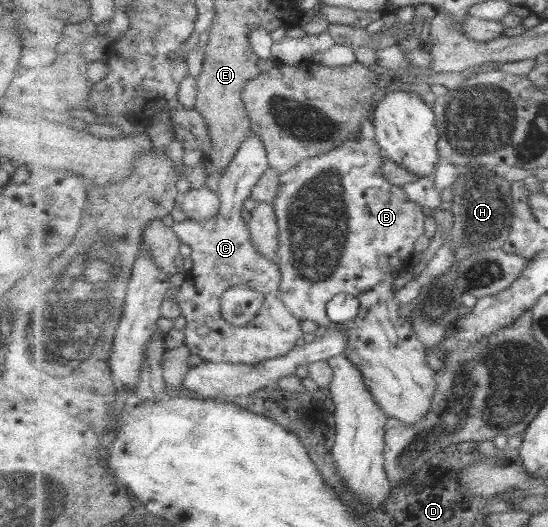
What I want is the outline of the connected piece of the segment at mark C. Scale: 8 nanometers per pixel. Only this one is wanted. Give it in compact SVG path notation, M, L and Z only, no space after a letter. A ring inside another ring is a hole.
M252 128L248 138L224 170L218 182L218 193L221 200L221 209L217 217L209 218L205 221L192 221L187 218L184 221L174 222L172 228L181 238L182 242L192 247L191 260L193 261L192 270L187 274L184 284L180 286L180 290L175 293L175 300L181 309L181 316L187 321L185 328L186 340L185 344L195 355L201 356L203 360L216 363L232 363L232 364L257 364L270 358L278 358L286 356L295 348L296 342L304 336L302 331L302 322L292 311L284 304L282 298L279 297L280 285L283 274L281 273L278 262L268 259L261 254L255 247L255 243L251 239L251 228L248 223L242 219L242 208L244 202L253 195L254 187L269 169L269 158L264 141ZM236 285L244 285L252 290L257 290L265 294L265 303L257 317L251 322L251 325L245 328L236 328L230 324L221 315L221 298L224 292L230 287ZM200 325L207 326L210 332L206 336L198 335L196 330Z

